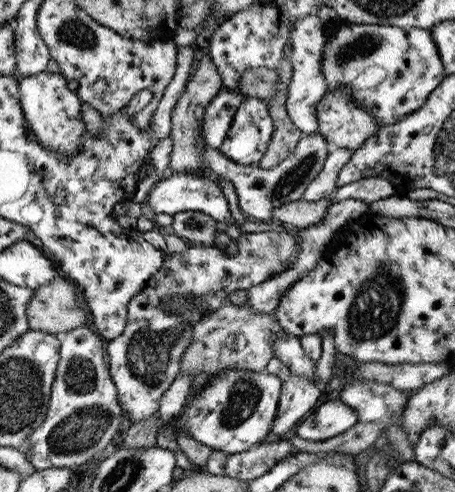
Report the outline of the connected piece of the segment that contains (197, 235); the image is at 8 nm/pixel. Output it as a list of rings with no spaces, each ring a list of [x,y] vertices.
[[[178,212],[173,214],[169,231],[188,240],[192,245],[213,246],[218,234],[216,224],[216,220],[204,212]]]

